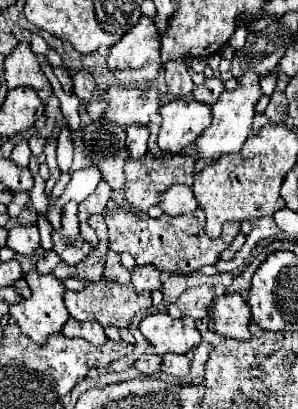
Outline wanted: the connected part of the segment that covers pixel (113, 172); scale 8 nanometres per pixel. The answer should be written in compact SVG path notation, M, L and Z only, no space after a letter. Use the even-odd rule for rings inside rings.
M98 120L84 126L80 140L84 156L102 172L102 178L110 184L110 188L124 188L124 166L130 160L126 130L116 122Z

